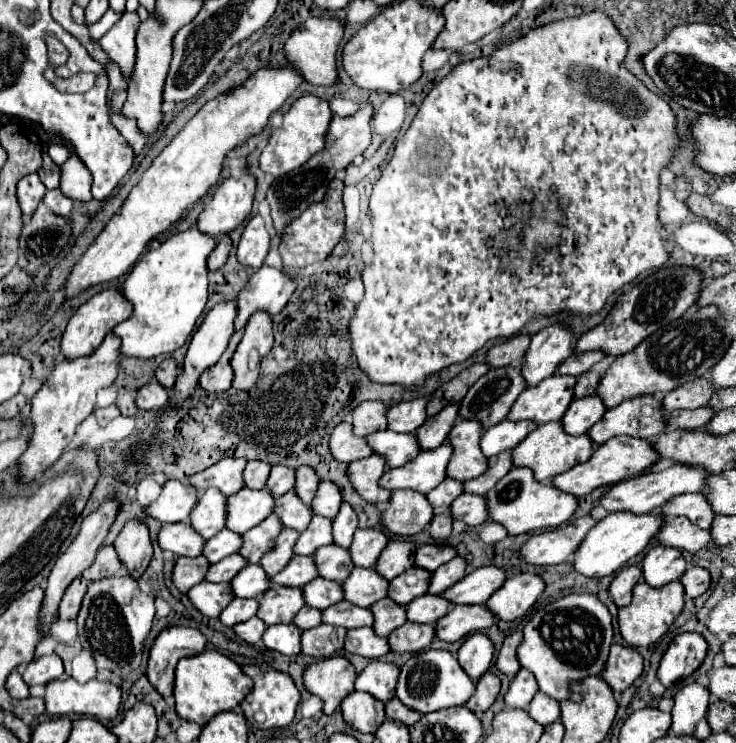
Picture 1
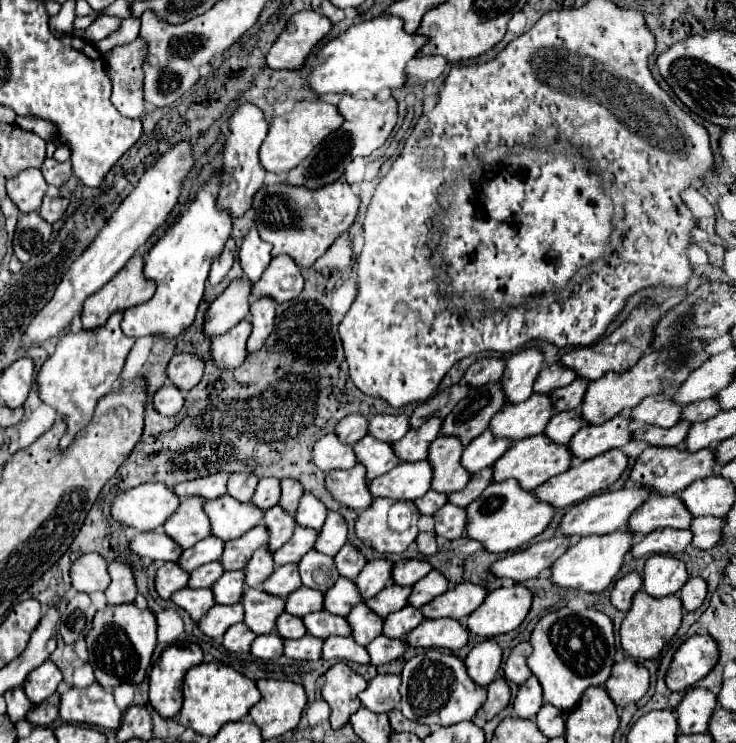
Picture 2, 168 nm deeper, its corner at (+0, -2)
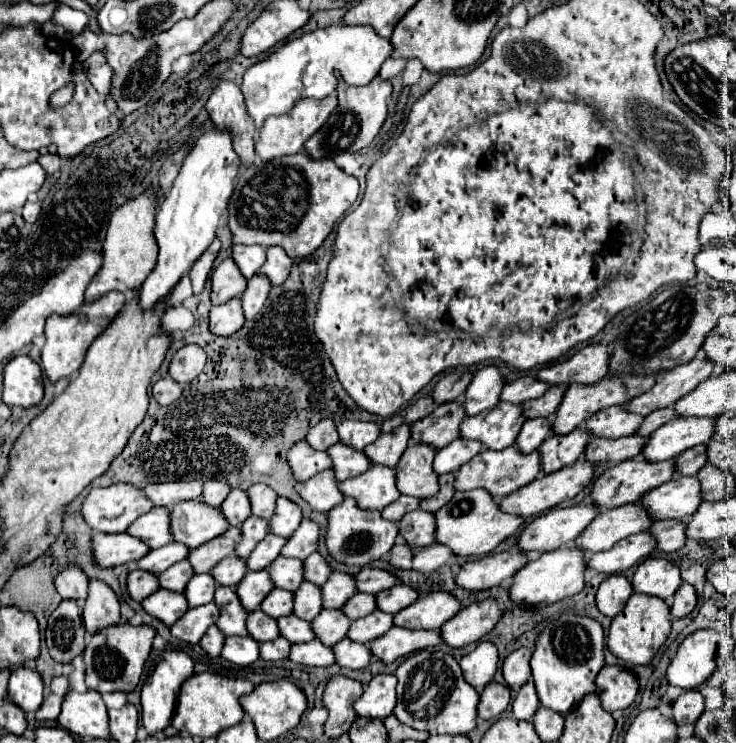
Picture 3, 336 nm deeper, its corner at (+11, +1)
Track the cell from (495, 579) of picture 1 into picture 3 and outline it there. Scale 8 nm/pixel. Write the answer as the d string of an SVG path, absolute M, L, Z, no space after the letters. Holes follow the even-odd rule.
M433 591L395 615L395 625L405 629L441 629L445 621L461 611L461 603L451 593Z

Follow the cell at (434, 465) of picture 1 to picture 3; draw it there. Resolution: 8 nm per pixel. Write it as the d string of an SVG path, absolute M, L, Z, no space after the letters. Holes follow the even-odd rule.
M371 465L367 473L339 483L339 489L343 495L355 497L359 507L379 511L401 495L397 489L397 469L385 465Z

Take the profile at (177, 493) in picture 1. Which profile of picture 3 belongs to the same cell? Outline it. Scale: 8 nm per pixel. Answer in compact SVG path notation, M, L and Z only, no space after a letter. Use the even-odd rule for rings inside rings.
M117 483L105 489L91 489L83 501L81 513L91 529L103 533L121 533L141 515L153 509L153 503L145 499L139 487L129 483Z

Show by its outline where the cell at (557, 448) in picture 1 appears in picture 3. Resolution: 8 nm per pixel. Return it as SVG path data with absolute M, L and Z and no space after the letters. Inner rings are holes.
M511 445L509 449L501 449L501 453L493 451L493 449L485 449L479 455L475 455L465 467L461 467L457 471L457 479L455 479L455 489L457 491L469 491L469 489L487 489L493 497L501 499L521 487L525 487L527 483L531 483L533 479L539 477L541 473L541 453L533 451L533 453L521 453L519 449L515 449L515 445Z

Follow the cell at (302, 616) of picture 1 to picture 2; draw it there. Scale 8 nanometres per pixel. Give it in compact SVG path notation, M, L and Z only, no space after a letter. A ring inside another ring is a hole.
M280 614L276 618L276 630L280 634L280 638L288 640L288 638L302 638L304 632L304 624L300 624L300 618L296 616L288 616L288 614Z

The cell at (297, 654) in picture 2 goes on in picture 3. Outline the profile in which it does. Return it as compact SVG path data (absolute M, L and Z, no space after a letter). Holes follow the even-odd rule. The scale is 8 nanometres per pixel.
M277 637L273 641L261 643L261 647L259 647L261 659L267 659L267 661L287 659L289 657L289 649L291 649L291 641L285 641L285 637Z

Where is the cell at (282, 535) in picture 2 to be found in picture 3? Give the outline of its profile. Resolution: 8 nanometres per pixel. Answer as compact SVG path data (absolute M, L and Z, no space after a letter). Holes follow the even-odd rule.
M249 517L245 523L243 523L243 539L241 543L237 545L237 555L239 557L249 557L249 553L257 547L259 541L265 539L265 535L269 533L269 521L265 521L263 517Z

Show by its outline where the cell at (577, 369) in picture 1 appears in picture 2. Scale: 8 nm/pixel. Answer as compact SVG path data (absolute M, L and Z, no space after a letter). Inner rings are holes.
M552 364L540 370L540 376L534 382L534 392L552 392L556 388L568 386L572 380L576 378L576 374L568 368L564 368L562 364Z

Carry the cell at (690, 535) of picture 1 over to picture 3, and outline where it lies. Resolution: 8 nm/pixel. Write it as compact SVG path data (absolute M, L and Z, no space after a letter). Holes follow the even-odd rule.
M649 531L635 533L631 537L621 539L613 549L599 551L589 559L589 567L601 571L601 573L621 573L633 565L637 565L641 559L651 555L655 551L653 537L649 537Z

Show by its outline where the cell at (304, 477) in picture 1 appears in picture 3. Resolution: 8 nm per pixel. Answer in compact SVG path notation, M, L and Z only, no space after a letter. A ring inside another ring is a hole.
M253 485L253 487L249 487L247 493L249 493L249 499L251 499L253 515L265 517L265 519L273 517L277 493L273 493L273 489L269 489L269 485Z

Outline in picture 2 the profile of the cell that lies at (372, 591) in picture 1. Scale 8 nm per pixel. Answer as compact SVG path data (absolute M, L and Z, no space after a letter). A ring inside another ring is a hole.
M338 578L336 584L332 586L332 590L328 588L328 592L324 592L324 610L336 616L348 616L348 612L362 602L358 592L356 592L356 584L352 584L352 580L344 580Z

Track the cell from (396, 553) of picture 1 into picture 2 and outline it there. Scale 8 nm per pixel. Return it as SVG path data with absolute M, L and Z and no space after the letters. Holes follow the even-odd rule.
M370 560L370 562L366 562L366 566L358 574L358 578L354 580L356 588L360 592L360 598L364 602L370 600L372 596L376 596L382 588L386 588L390 584L388 568L392 568L392 562L388 562L388 560Z

